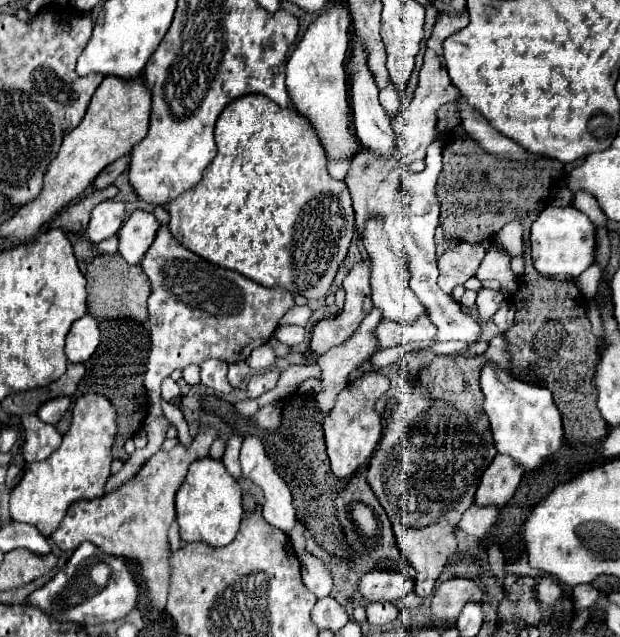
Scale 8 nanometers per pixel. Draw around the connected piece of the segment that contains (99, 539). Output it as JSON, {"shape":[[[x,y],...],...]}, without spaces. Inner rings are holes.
{"shape":[[[206,425],[194,437],[192,447],[176,445],[170,451],[154,453],[142,469],[120,489],[104,493],[102,497],[90,501],[78,501],[68,507],[60,527],[52,537],[48,537],[60,551],[74,551],[80,543],[90,541],[108,555],[118,555],[126,559],[136,559],[142,565],[142,575],[146,579],[148,597],[154,609],[162,611],[166,607],[168,579],[170,579],[170,547],[166,543],[166,531],[174,521],[174,495],[184,483],[186,471],[192,461],[206,457],[212,441],[218,437],[218,429]]]}

